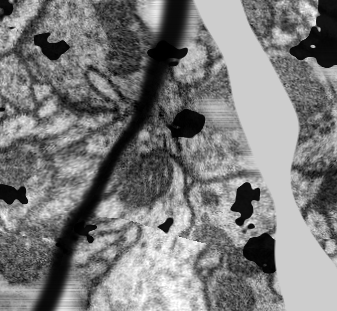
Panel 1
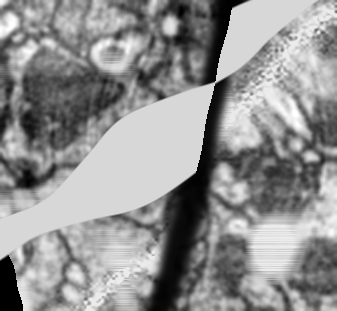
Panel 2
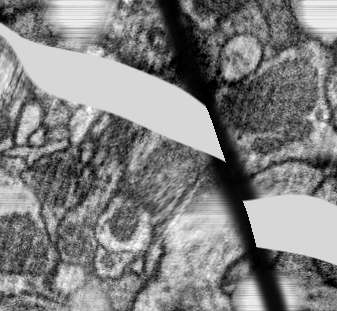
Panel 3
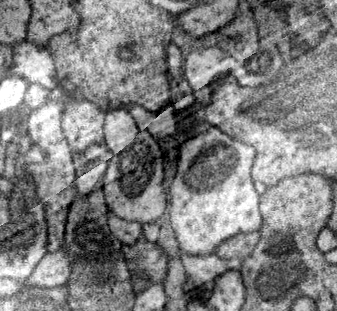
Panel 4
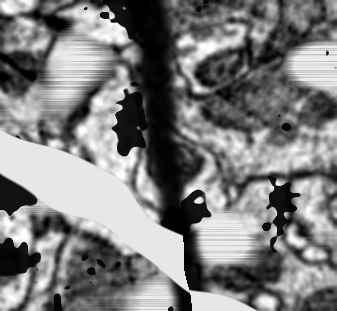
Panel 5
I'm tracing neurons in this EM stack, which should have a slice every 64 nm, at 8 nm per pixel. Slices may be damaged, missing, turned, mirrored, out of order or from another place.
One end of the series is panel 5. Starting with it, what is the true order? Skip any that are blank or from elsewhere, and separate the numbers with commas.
5, 4, 2, 3, 1

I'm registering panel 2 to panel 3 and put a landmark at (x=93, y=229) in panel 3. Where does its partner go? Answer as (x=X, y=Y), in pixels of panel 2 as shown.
(x=209, y=226)

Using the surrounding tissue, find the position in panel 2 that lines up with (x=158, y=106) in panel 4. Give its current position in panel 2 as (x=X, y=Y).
(x=187, y=73)

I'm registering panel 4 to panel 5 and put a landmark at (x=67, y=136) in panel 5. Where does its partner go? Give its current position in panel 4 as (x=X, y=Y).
(x=11, y=169)

